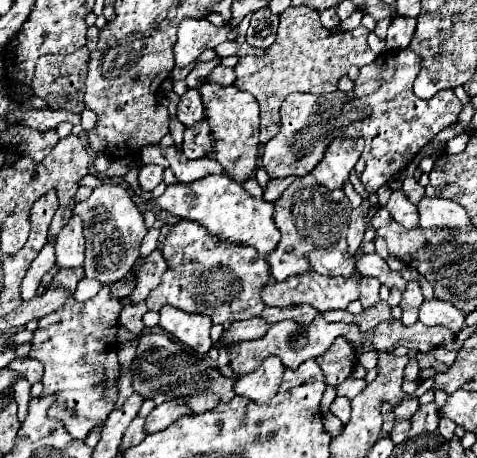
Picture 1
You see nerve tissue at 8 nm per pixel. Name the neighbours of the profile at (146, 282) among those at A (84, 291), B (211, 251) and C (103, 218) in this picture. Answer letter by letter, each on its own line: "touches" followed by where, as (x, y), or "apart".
A: apart
B: touches (161, 277)
C: touches (135, 261)

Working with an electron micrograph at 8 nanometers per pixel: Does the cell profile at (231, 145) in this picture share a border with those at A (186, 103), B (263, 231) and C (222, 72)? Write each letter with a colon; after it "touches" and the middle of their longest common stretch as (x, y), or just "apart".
A: touches (201, 102)
B: touches (234, 178)
C: touches (219, 83)

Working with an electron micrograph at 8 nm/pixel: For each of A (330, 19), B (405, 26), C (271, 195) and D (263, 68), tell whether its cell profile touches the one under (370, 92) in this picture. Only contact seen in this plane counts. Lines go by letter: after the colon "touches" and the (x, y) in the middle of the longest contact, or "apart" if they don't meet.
A: apart
B: touches (397, 51)
C: touches (284, 177)
D: touches (282, 104)

